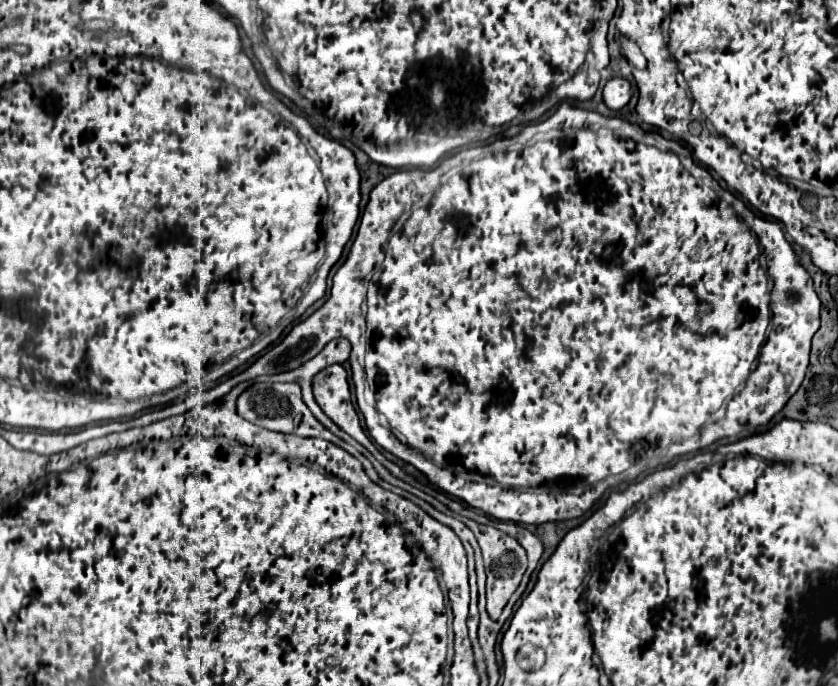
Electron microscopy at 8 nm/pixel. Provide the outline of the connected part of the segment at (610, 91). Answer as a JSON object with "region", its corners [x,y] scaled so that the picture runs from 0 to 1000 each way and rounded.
{"region":[[[730,114],[721,125],[721,152],[728,160],[740,160],[745,157],[754,143],[754,125],[747,114]]]}

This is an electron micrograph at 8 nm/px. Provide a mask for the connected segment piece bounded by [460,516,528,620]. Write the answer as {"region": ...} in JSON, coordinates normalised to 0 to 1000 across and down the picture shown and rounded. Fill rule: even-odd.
{"region":[[[551,755],[549,758],[566,776],[573,799],[575,799],[575,810],[578,810],[578,822],[580,822],[580,837],[582,837],[582,848],[580,848],[580,869],[582,869],[582,895],[585,901],[592,901],[599,895],[604,878],[609,875],[609,869],[613,866],[613,860],[621,854],[623,848],[623,840],[628,834],[628,825],[630,825],[630,816],[628,816],[628,805],[625,799],[618,793],[616,784],[606,781],[604,776],[597,776],[587,767],[578,767],[578,764],[570,764],[566,758],[558,758],[558,755]]]}

